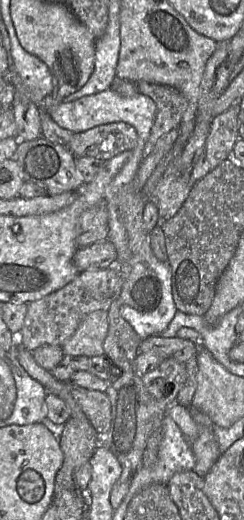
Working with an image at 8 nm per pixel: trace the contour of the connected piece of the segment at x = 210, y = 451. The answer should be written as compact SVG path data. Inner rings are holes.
M178 402L170 404L166 414L177 424L185 439L190 443L196 461L193 471L204 477L222 455L212 427L197 424L188 407Z

